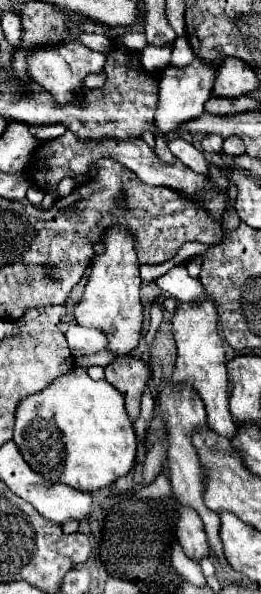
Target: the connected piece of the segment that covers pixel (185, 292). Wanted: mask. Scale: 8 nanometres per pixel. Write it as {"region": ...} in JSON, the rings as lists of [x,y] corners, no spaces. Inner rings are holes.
{"region":[[[186,264],[175,266],[163,277],[159,277],[157,285],[165,295],[173,295],[177,301],[197,301],[205,295],[201,281],[189,275]]]}

